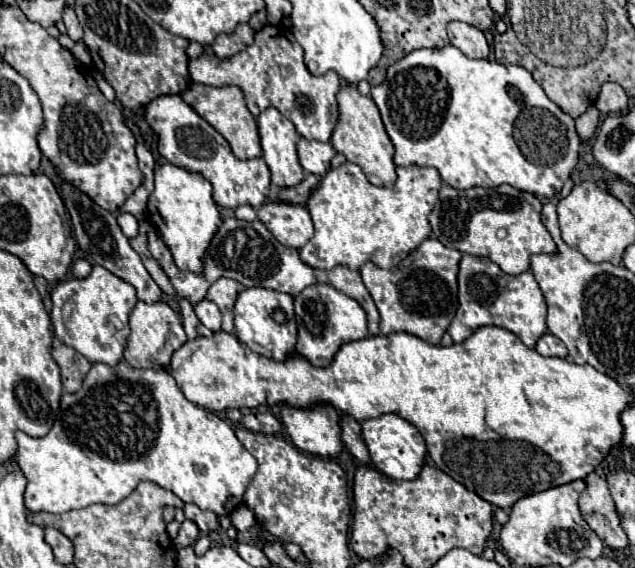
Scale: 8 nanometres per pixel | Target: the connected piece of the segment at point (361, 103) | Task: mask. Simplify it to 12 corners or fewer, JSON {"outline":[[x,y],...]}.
{"outline":[[337,94],[333,148],[371,184],[397,180],[393,144],[369,96]]}

